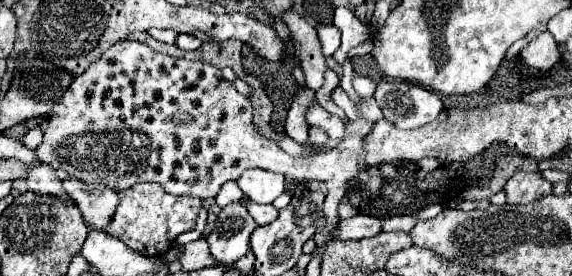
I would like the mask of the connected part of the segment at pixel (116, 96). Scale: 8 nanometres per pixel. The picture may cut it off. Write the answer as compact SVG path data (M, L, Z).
M120 41L116 43L112 49L108 49L96 63L92 63L82 75L74 77L68 91L62 95L60 103L56 103L56 107L52 107L52 113L48 115L46 119L46 133L44 133L44 141L42 145L38 145L34 151L36 151L36 159L40 159L40 163L48 163L52 169L64 169L70 177L76 177L76 179L84 179L84 181L92 181L92 183L104 183L104 185L114 185L118 183L120 187L132 187L134 183L142 183L142 181L154 181L158 185L164 187L164 191L172 193L172 195L190 195L190 197L198 197L198 199L210 199L210 197L216 197L216 193L220 191L222 183L226 181L236 181L246 169L266 169L266 171L272 171L272 173L280 173L284 175L286 179L296 179L296 181L324 181L326 187L328 187L328 197L322 205L322 211L324 211L324 217L326 217L326 223L316 231L314 235L314 241L316 242L316 251L326 243L330 231L338 225L340 217L338 217L338 203L340 199L346 195L348 191L348 183L360 173L364 171L366 167L366 151L364 151L364 145L366 145L366 135L348 135L344 137L336 147L332 147L330 151L320 151L316 155L310 155L310 157L290 157L288 153L284 153L272 139L266 139L262 137L256 127L252 125L252 105L250 105L250 99L242 93L238 93L234 89L234 85L226 79L220 77L220 69L204 63L204 61L188 61L188 59L176 59L176 57L170 57L170 55L162 55L162 53L156 53L152 51L150 47L138 43L138 41Z

